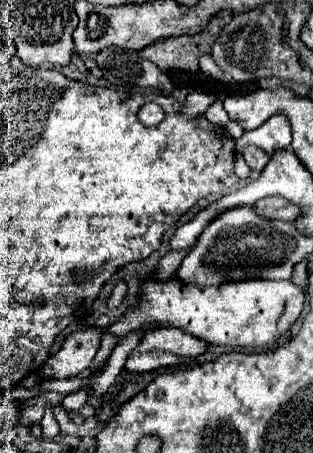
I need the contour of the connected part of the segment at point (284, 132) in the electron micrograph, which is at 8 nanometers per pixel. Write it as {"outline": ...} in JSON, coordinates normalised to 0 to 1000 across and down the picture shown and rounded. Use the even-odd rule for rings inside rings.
{"outline":[[[901,252],[850,265],[843,278],[808,289],[783,291],[767,305],[751,307],[754,336],[773,336],[786,322],[824,322],[850,340],[875,340],[875,327],[920,327],[933,313],[933,283],[927,265]]]}

